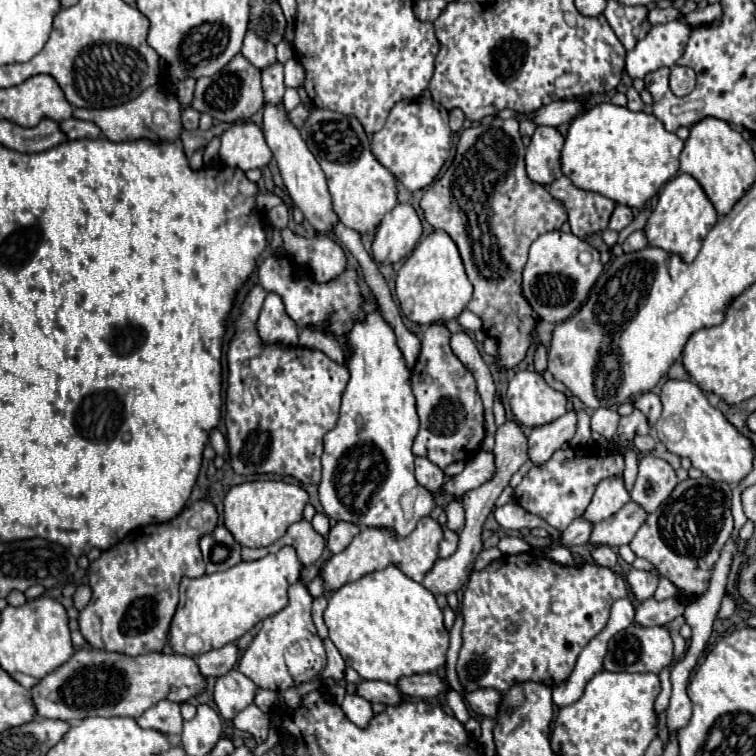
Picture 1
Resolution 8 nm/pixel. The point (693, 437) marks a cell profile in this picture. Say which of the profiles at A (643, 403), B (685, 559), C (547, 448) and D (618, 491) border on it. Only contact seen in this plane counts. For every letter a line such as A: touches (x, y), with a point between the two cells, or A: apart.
A: touches (661, 411)
B: touches (718, 480)
C: apart
D: apart

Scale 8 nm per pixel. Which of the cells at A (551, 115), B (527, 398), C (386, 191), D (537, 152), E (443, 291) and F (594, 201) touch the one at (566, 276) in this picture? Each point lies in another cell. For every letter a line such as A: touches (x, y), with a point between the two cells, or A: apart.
A: apart
B: apart
C: apart
D: apart
E: apart
F: touches (577, 236)

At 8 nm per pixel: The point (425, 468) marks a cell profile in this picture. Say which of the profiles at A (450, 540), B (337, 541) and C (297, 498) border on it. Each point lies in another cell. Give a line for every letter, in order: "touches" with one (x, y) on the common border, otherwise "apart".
A: apart
B: apart
C: apart

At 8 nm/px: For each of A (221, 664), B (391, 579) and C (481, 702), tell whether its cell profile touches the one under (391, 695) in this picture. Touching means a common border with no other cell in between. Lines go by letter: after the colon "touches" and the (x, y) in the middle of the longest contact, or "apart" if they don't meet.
A: apart
B: touches (378, 680)
C: apart

